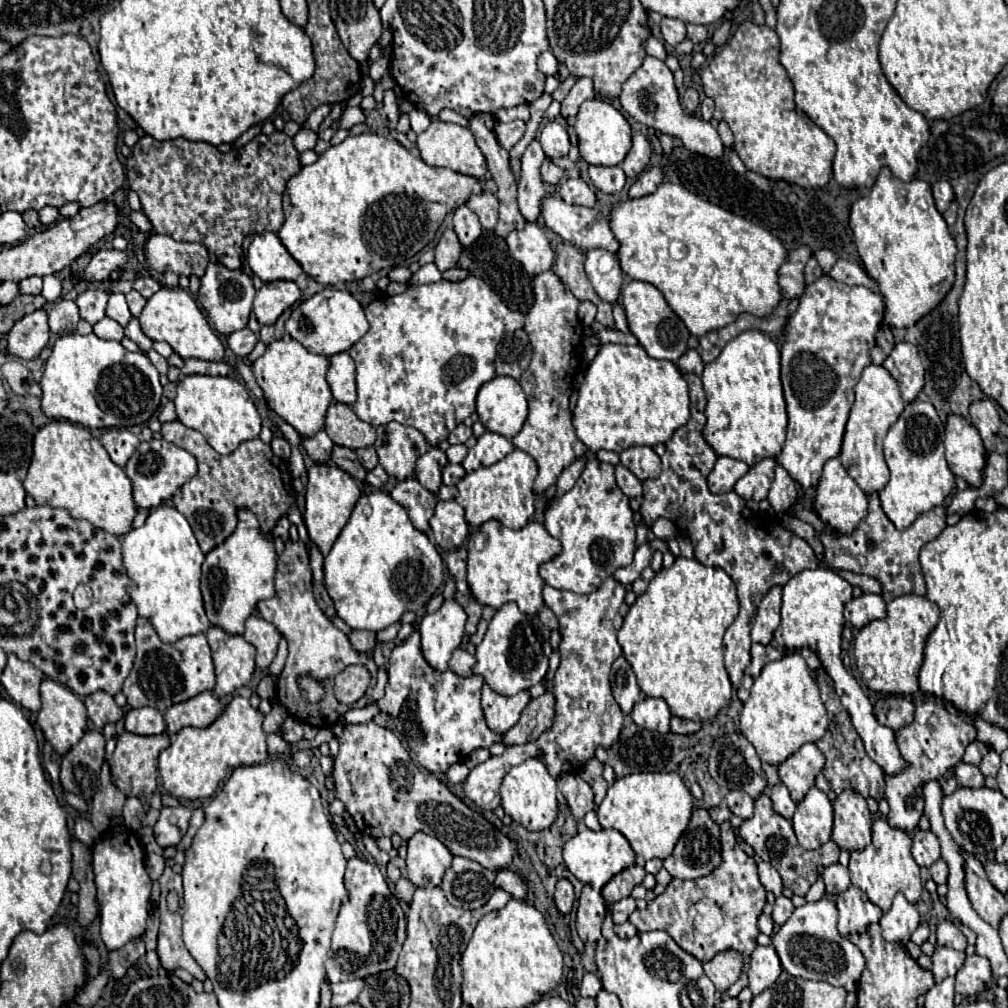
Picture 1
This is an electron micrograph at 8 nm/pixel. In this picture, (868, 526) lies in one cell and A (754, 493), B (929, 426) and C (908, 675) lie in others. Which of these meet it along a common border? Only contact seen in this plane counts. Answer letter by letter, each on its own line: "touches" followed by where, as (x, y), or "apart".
A: apart
B: touches (891, 520)
C: touches (906, 594)

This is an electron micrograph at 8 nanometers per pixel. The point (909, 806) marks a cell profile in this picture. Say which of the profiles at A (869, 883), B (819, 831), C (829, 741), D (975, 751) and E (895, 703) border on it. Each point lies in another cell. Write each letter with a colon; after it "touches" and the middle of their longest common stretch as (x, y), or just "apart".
A: touches (896, 828)
B: apart
C: touches (885, 786)
D: touches (965, 749)
E: touches (911, 721)

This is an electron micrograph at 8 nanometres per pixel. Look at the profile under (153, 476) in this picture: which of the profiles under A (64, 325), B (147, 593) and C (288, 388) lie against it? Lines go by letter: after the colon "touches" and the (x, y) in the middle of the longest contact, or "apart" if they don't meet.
A: apart
B: touches (159, 505)
C: apart

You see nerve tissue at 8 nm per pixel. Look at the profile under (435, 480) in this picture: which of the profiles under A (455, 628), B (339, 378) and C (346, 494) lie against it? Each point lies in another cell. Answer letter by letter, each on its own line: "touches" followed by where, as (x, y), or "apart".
A: apart
B: apart
C: apart

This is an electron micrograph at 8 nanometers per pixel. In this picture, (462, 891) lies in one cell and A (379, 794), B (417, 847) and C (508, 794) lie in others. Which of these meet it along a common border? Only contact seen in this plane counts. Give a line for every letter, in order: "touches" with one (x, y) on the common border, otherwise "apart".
A: touches (475, 862)
B: touches (446, 870)
C: apart

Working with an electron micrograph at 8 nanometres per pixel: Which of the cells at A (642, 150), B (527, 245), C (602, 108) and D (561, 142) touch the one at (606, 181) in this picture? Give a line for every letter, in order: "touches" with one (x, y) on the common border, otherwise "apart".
A: touches (624, 172)
B: apart
C: touches (605, 165)
D: apart

